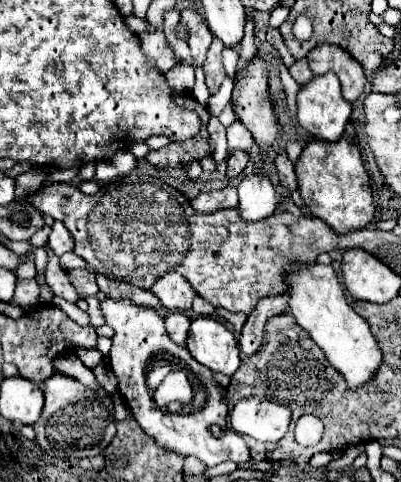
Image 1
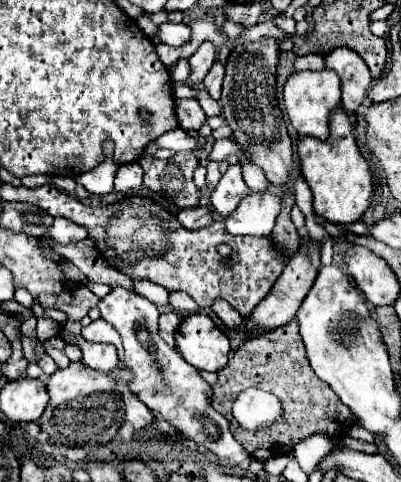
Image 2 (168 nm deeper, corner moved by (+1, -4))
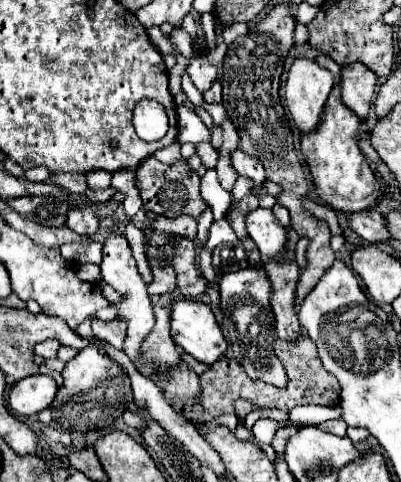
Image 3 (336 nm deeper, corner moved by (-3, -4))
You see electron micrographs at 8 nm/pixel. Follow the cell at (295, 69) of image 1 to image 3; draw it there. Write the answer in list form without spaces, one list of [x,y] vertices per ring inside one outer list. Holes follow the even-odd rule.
[[[320,54],[318,58],[316,58],[316,62],[322,66],[322,68],[326,68],[326,70],[330,70],[330,72],[334,72],[334,78],[338,80],[340,78],[340,70],[342,70],[342,66],[340,64],[336,64],[330,56],[326,56],[326,54]]]

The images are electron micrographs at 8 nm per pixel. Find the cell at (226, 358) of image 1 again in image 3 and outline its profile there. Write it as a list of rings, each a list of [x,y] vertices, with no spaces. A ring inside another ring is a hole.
[[[180,298],[172,308],[172,338],[192,358],[202,364],[214,364],[228,348],[220,326],[204,302]]]

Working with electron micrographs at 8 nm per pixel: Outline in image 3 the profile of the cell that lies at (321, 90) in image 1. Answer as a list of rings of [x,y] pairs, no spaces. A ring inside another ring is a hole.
[[[296,58],[286,82],[286,104],[302,134],[318,128],[322,108],[334,88],[332,72],[320,68],[314,60]]]

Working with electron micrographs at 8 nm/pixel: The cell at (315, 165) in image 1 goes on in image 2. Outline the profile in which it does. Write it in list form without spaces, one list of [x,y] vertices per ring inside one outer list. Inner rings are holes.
[[[336,108],[332,110],[328,120],[330,120],[330,136],[326,140],[316,140],[308,136],[300,138],[298,156],[302,164],[302,176],[314,194],[314,212],[326,218],[328,222],[340,226],[362,218],[362,214],[370,206],[374,186],[370,166],[356,146],[350,116],[342,108]]]

